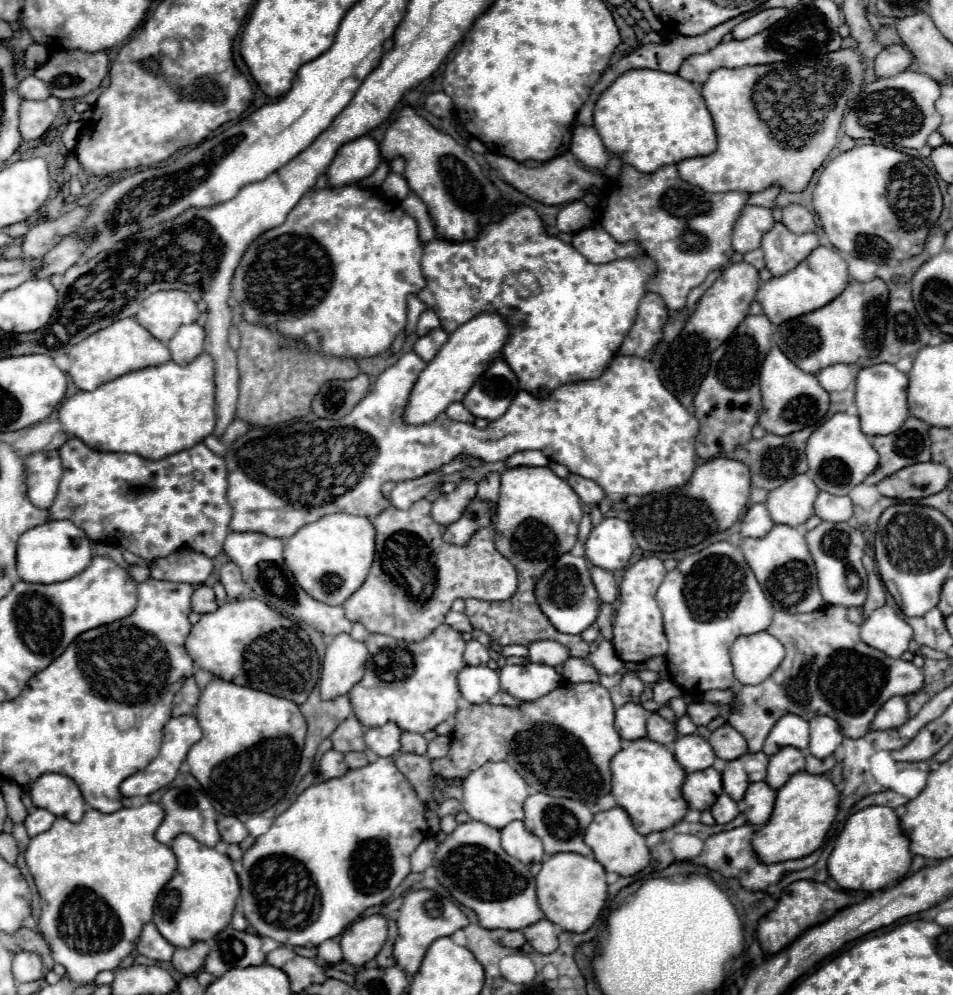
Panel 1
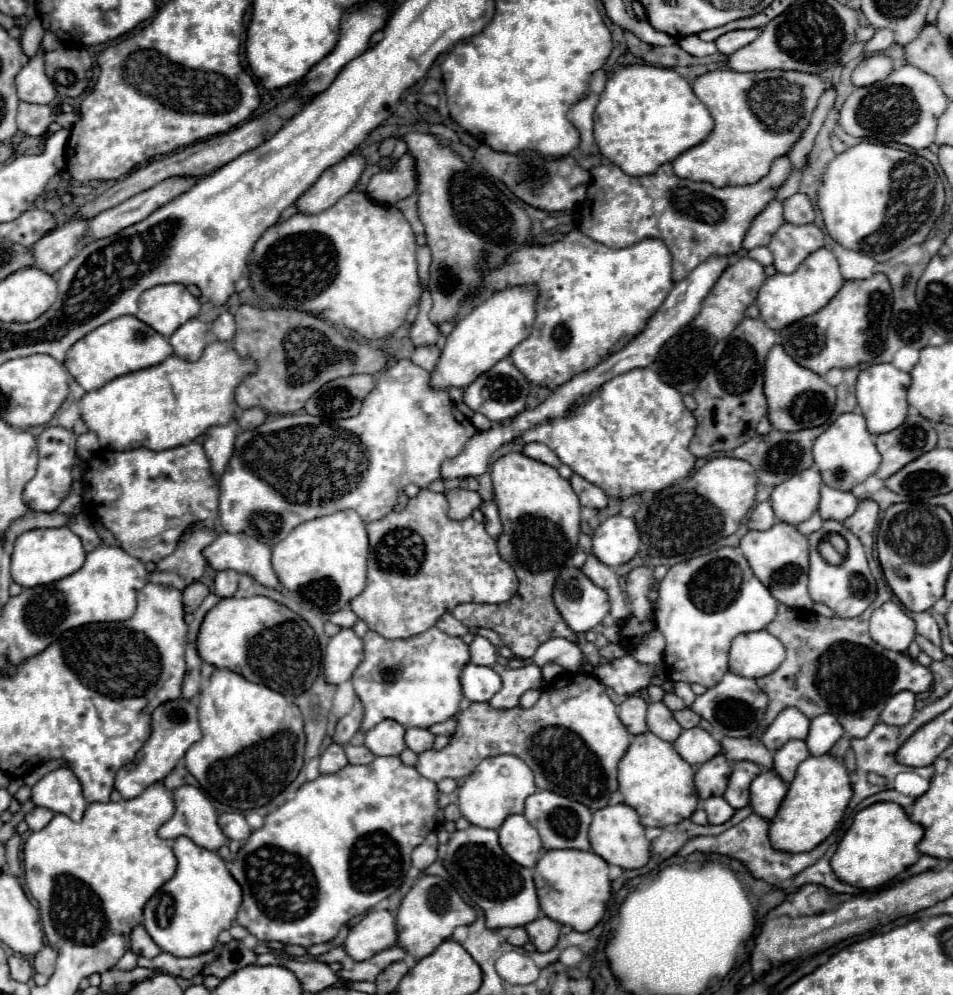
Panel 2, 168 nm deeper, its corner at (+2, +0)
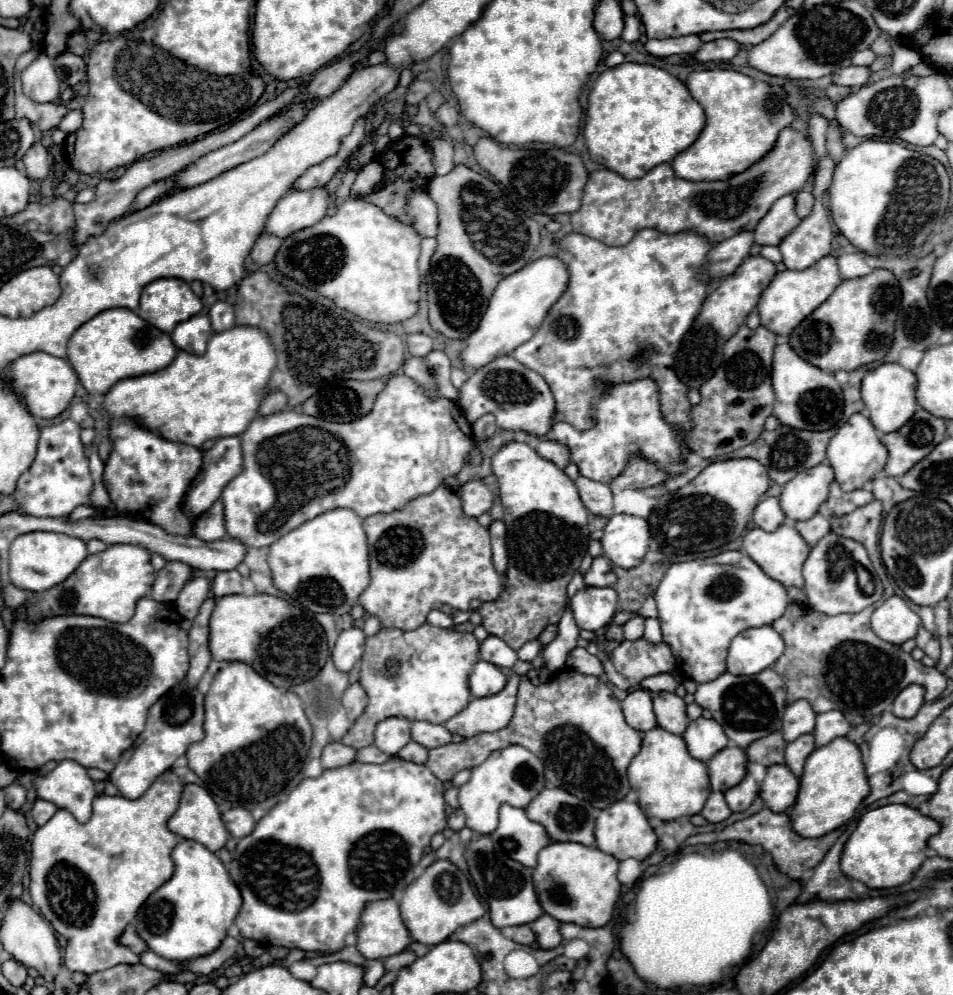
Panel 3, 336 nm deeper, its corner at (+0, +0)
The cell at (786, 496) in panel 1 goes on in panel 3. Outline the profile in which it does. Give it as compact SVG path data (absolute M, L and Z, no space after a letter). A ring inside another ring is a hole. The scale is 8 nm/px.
M824 462L808 472L798 472L780 494L780 506L784 514L794 522L810 520L818 512L820 504L826 502L832 480L832 466Z

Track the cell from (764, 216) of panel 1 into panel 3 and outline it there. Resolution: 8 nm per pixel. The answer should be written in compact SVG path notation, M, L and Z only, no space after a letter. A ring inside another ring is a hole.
M792 194L776 200L768 210L768 214L758 222L754 230L754 242L760 246L766 244L778 246L780 240L784 240L784 236L788 236L788 232L792 232L792 228L800 224L800 218L796 216L794 208L796 202Z

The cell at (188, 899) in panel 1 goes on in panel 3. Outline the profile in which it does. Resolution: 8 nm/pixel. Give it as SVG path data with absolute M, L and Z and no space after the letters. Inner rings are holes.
M182 840L172 850L174 874L138 910L134 926L152 952L168 960L194 960L214 952L240 910L240 892L220 858L194 840Z

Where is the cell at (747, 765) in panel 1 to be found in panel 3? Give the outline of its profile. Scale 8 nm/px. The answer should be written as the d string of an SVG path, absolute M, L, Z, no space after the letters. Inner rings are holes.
M748 774L740 784L728 788L724 792L724 798L726 798L726 802L728 802L728 806L730 806L732 812L744 812L754 802L756 794L758 794L758 784Z

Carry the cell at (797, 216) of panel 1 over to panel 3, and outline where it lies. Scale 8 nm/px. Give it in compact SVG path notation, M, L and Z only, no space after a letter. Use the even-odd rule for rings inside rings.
M802 190L802 192L796 194L796 214L798 214L800 218L806 218L806 216L812 212L812 206L814 206L814 196L812 196L812 192Z

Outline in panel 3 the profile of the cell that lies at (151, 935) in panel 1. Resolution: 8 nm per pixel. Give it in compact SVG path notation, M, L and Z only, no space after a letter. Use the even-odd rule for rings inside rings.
M126 926L124 928L124 932L122 932L122 936L120 936L120 944L124 944L124 946L128 946L132 952L136 952L136 954L142 954L144 950L148 950L148 946L144 944L144 940L136 934L136 930L134 930L134 926Z

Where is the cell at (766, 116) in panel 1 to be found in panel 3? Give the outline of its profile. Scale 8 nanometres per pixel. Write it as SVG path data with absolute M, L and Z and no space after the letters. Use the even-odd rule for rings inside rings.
M712 68L690 72L686 88L704 108L706 126L696 142L672 160L676 176L684 180L728 180L728 176L748 170L774 148L778 132L794 120L794 110L786 104L782 88L752 80L736 70Z

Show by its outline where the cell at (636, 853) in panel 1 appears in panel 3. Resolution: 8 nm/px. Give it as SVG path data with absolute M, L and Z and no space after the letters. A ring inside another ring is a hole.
M618 800L616 804L602 810L600 816L596 818L596 846L618 860L626 860L626 858L644 860L656 850L656 844L658 844L658 836L654 834L652 826L648 824L648 818L644 816L642 808L636 802Z

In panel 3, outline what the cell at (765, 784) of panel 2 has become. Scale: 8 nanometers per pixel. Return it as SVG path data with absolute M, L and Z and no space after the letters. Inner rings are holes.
M774 764L760 786L760 798L772 812L786 812L794 806L798 796L800 780L792 776L786 764Z

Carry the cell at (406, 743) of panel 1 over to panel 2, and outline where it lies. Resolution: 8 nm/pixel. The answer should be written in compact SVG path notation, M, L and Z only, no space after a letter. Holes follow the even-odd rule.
M408 728L406 730L406 736L404 736L404 742L410 750L414 750L416 754L424 752L424 750L430 750L432 744L434 744L434 734L426 728Z

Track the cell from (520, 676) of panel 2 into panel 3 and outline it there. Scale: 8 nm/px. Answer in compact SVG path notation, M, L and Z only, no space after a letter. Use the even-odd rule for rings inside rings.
M516 674L510 676L502 692L486 698L474 698L466 710L450 718L444 726L452 734L460 734L464 738L470 738L482 732L496 732L504 728L514 714L518 684L520 684L520 676Z

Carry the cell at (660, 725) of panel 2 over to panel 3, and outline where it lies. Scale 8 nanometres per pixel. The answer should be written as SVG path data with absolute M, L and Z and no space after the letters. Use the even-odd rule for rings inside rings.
M660 692L654 698L654 714L658 718L658 726L672 734L682 734L690 724L686 716L686 702L674 692Z

